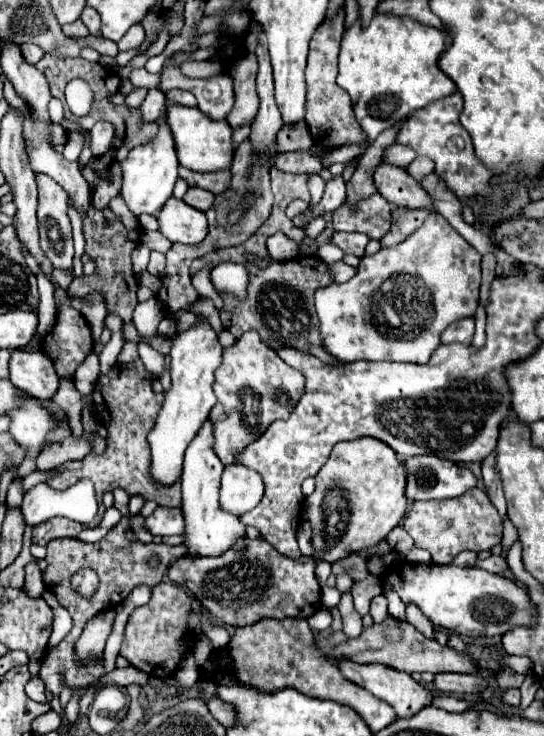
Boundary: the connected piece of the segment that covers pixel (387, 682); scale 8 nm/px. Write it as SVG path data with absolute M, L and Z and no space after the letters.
M337 660L339 670L343 674L343 678L347 678L349 682L365 688L367 692L371 692L375 698L391 704L397 712L397 716L403 718L411 718L415 716L421 708L427 708L433 702L433 694L431 690L427 690L423 684L415 682L409 674L405 672L395 672L393 668L379 668L379 664L355 664L351 660Z

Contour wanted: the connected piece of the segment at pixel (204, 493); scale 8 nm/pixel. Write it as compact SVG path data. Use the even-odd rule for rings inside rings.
M207 420L207 424L203 424L203 428L199 430L199 436L195 436L195 440L185 450L181 476L181 512L185 520L185 532L181 544L187 548L187 556L221 556L231 550L239 538L247 536L247 526L241 522L241 518L223 510L219 504L219 484L225 466L215 456L211 442L211 422Z

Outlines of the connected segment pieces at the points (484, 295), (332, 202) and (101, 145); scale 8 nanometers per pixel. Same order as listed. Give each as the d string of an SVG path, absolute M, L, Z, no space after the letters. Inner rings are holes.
M485 254L481 260L481 272L483 272L483 282L481 282L481 304L487 306L487 298L489 298L489 286L495 280L495 256L493 254Z
M335 176L335 178L331 178L331 182L327 182L321 202L317 206L311 206L307 212L303 212L305 224L323 216L325 212L333 212L343 202L345 202L345 182L341 176Z
M97 122L91 128L91 150L95 156L103 156L115 138L115 126L111 122Z

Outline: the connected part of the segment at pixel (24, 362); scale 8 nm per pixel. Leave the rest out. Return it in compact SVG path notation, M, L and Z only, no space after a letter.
M11 352L11 382L39 400L51 400L59 388L59 376L55 372L53 360L41 352Z

